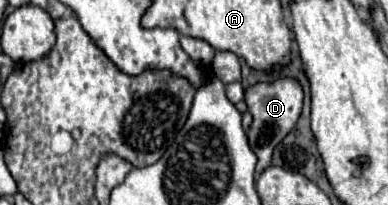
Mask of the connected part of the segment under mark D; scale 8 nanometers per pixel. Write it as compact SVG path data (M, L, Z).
M277 78L273 84L255 84L249 90L245 90L245 102L249 106L249 112L253 114L253 124L247 130L247 136L251 150L257 154L257 174L261 174L265 168L271 166L271 156L275 146L295 126L303 106L303 90L291 78Z

